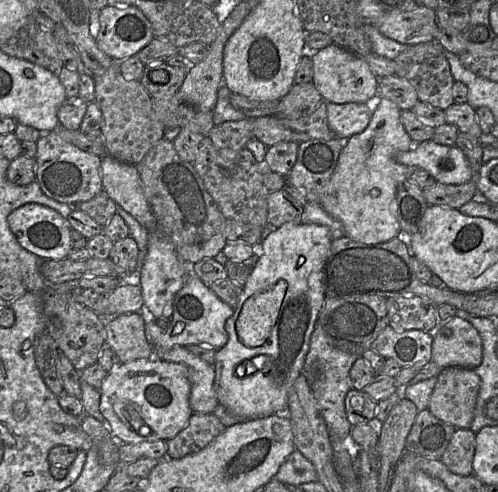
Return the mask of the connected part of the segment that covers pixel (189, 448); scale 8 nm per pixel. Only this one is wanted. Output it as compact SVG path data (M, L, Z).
M193 413L186 428L166 441L166 457L180 459L196 453L211 443L225 429L226 427L213 413Z

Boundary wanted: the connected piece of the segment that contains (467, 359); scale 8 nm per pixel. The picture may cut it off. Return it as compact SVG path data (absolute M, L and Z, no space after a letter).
M455 315L438 324L432 343L432 362L438 367L474 369L482 358L482 340L469 322Z

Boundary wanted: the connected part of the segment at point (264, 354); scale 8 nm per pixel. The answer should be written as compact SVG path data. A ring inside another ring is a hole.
M285 223L282 226L276 228L273 232L271 232L263 241L261 244L261 255L258 258L258 261L253 268L251 274L249 275L245 285L243 286L243 291L239 297L238 303L236 307L234 308L233 315L227 319L225 323L225 330L228 333L228 341L226 345L216 351L216 361L214 364L215 369L215 390L217 394L217 398L220 405L223 405L226 407L232 414L239 416L245 420L253 420L258 418L264 418L272 415L287 415L286 410L288 406L288 391L291 388L291 386L294 384L296 379L301 375L304 374L304 367L305 367L305 359L307 356L307 353L310 348L310 341L312 333L315 329L316 322L318 320L318 316L320 314L320 311L323 306L323 302L325 299L325 267L327 258L329 255L330 245L332 243L333 239L330 234L330 230L326 226L317 225L317 224L306 224L306 223ZM283 281L286 284L284 295L280 302L278 317L276 320L275 325L272 328L271 335L269 339L261 346L256 347L249 347L246 346L240 339L237 330L236 330L236 323L238 320L238 317L240 316L240 313L242 311L242 307L245 303L245 301L251 297L253 294L267 290L274 286L276 283Z

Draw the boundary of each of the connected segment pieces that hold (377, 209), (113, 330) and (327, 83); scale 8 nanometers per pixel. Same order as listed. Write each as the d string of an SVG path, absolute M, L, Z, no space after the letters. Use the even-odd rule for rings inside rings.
M382 97L366 129L348 140L342 141L343 148L335 171L319 204L328 214L343 224L345 235L355 241L378 244L396 238L401 231L397 219L396 189L399 183L409 180L416 169L395 160L395 155L398 152L407 151L415 144L401 122L401 109L393 101Z
M140 312L108 318L105 331L106 346L115 352L120 363L148 359L154 354L154 347L146 337L145 323Z
M337 44L329 45L317 51L312 56L312 62L312 83L326 102L336 104L365 103L378 92L379 78L374 75L365 60Z

